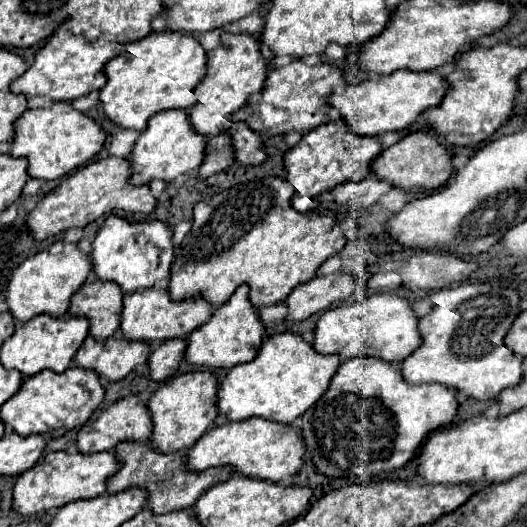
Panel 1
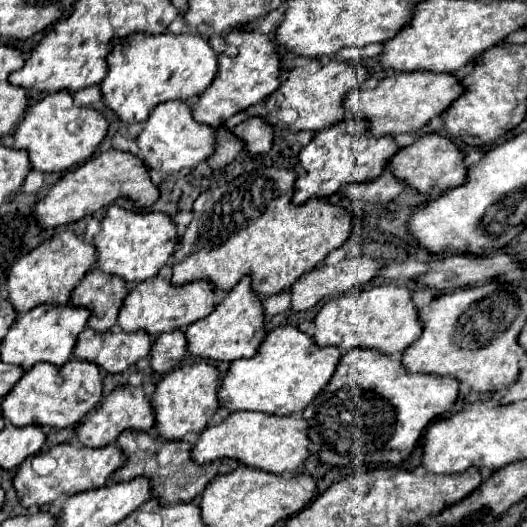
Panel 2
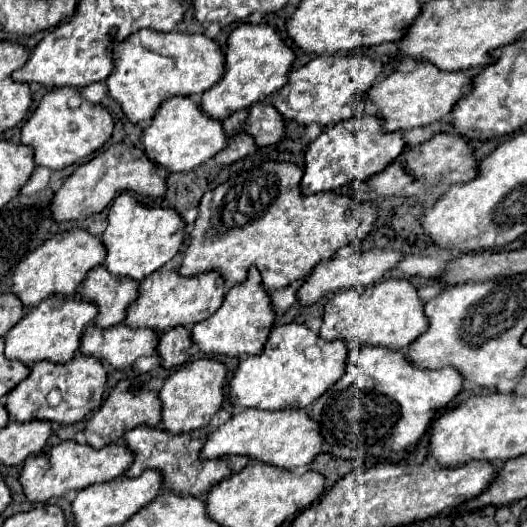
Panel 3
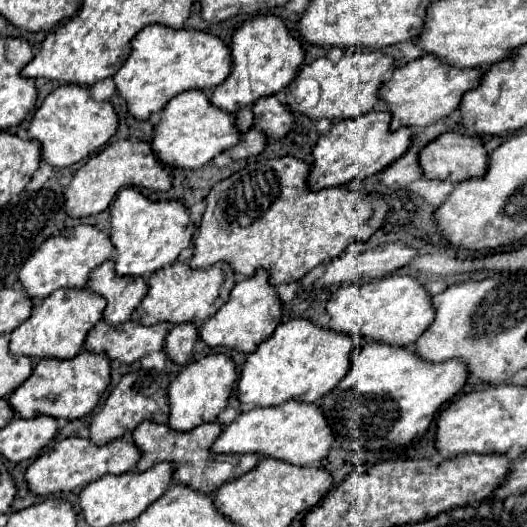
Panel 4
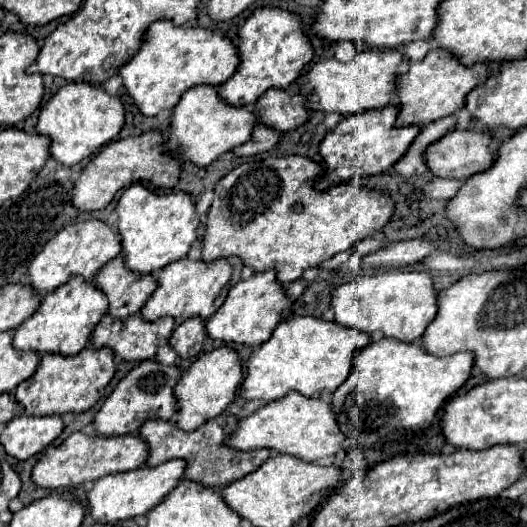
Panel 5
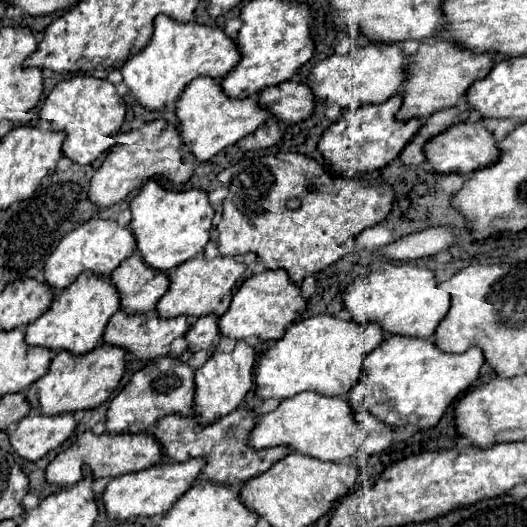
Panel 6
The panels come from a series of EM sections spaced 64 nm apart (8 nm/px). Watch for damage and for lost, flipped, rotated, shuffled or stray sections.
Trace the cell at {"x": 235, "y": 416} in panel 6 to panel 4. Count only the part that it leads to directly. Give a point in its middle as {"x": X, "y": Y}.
{"x": 195, "y": 466}

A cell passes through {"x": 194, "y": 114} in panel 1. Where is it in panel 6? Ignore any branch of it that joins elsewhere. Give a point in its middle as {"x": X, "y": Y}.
{"x": 275, "y": 40}

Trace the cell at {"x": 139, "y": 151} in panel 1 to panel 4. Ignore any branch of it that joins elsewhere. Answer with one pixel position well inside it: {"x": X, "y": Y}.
{"x": 191, "y": 133}

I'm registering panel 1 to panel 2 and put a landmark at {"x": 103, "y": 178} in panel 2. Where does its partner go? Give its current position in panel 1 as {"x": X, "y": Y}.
{"x": 108, "y": 182}

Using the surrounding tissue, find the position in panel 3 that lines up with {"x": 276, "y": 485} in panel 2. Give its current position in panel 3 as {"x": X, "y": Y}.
{"x": 276, "y": 485}

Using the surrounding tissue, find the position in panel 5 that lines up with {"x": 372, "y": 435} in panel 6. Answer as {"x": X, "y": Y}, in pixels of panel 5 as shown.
{"x": 365, "y": 433}

